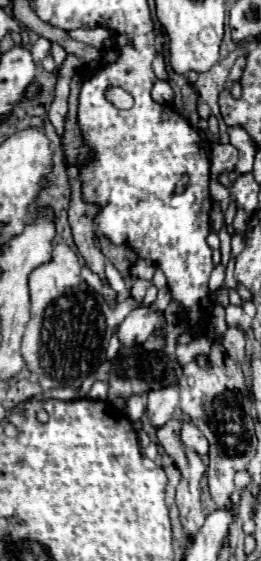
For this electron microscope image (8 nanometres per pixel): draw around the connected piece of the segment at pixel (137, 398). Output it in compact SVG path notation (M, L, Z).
M134 394L126 400L126 408L124 408L124 414L130 418L130 420L138 420L142 418L146 410L146 394Z

